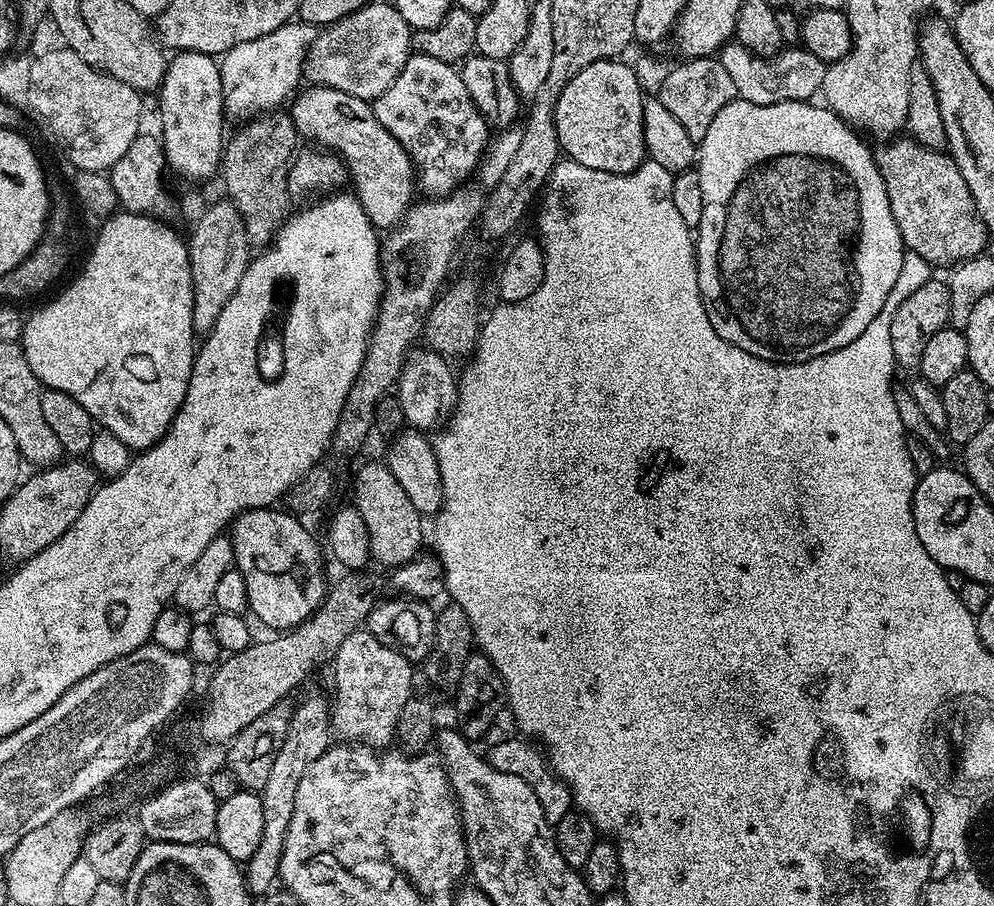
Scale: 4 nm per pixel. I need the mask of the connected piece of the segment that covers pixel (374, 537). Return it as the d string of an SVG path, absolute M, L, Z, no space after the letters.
M387 463L364 464L356 472L356 500L354 506L366 522L366 534L370 534L372 560L380 564L401 566L409 564L421 555L420 543L426 540L426 532L420 529L422 515L402 490L401 483L388 468Z

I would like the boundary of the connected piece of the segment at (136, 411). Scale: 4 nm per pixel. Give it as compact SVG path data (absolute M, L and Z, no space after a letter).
M117 211L108 221L95 233L96 245L80 272L80 277L65 290L61 296L53 298L49 304L44 304L31 317L24 322L24 335L22 347L24 356L28 359L30 370L45 389L53 388L59 392L70 394L92 415L93 421L103 431L112 432L114 438L122 438L130 450L143 450L152 448L168 432L168 428L174 422L182 402L186 398L186 390L192 373L192 361L194 349L198 340L194 335L194 278L190 270L190 258L188 257L188 246L185 237L179 236L172 228L167 228L163 219L154 216L145 216L138 212Z

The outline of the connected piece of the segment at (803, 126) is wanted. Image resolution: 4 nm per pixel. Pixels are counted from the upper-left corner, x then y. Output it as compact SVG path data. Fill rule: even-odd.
M739 98L732 100L726 106L722 106L722 110L718 110L718 114L714 114L714 118L704 129L704 136L698 142L698 171L700 181L702 182L702 218L700 219L699 228L694 232L694 247L696 250L696 269L698 270L698 290L700 297L704 303L706 314L710 318L710 326L714 326L714 330L726 342L730 342L734 346L738 346L742 350L746 350L755 356L761 356L763 360L779 358L784 362L795 362L798 360L808 360L812 356L821 356L822 354L830 354L834 350L838 350L842 346L846 346L850 342L854 342L854 338L858 338L858 334L862 334L866 330L866 326L870 326L874 322L874 318L878 318L885 311L884 303L888 300L888 295L896 292L896 284L900 281L898 278L898 270L902 268L902 258L906 251L904 239L898 230L898 222L894 222L894 214L890 214L890 198L886 194L886 186L884 179L880 173L880 167L876 165L876 158L873 149L867 148L860 141L861 136L851 125L845 124L831 108L821 106L819 103L802 101L780 101L774 102L773 105L754 105L753 102L746 102Z

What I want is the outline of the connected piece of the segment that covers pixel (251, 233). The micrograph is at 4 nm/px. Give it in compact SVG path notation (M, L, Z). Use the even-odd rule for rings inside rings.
M269 110L251 120L241 123L236 133L227 137L224 146L224 155L218 169L219 175L224 175L224 188L227 199L242 214L242 222L246 230L246 238L253 249L263 250L276 239L276 232L290 215L288 203L290 197L287 190L287 174L289 164L292 163L294 153L297 151L298 133L291 115L284 110Z

